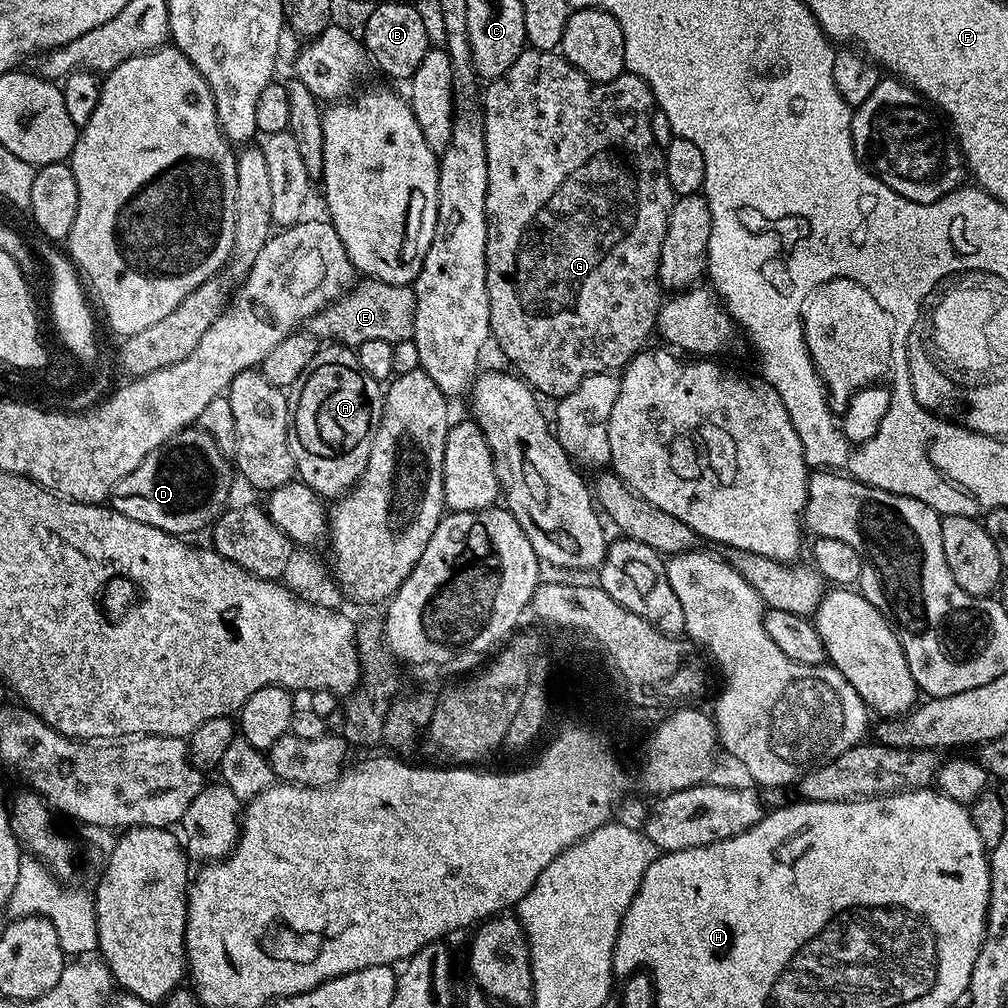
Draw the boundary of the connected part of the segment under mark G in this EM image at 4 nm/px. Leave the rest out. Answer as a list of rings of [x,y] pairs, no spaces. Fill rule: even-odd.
[[[528,46],[516,59],[514,66],[510,66],[506,74],[491,81],[487,87],[482,92],[482,111],[488,175],[486,294],[490,298],[490,336],[494,344],[496,340],[501,354],[513,364],[511,367],[515,375],[541,397],[552,396],[553,401],[558,401],[566,394],[578,390],[578,382],[582,382],[590,374],[619,373],[632,361],[632,357],[649,343],[648,335],[651,332],[653,335],[662,303],[660,287],[662,242],[666,238],[670,210],[678,197],[670,186],[670,178],[666,178],[664,148],[654,142],[651,118],[654,101],[650,86],[642,77],[625,70],[618,78],[598,84],[577,70],[559,51],[543,52]]]

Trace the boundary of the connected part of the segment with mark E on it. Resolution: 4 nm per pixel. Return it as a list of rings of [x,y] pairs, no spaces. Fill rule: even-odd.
[[[364,278],[344,296],[316,312],[306,322],[307,331],[318,340],[333,342],[345,347],[357,348],[362,342],[398,341],[411,339],[416,309],[415,289],[411,285],[383,283],[380,280]]]

